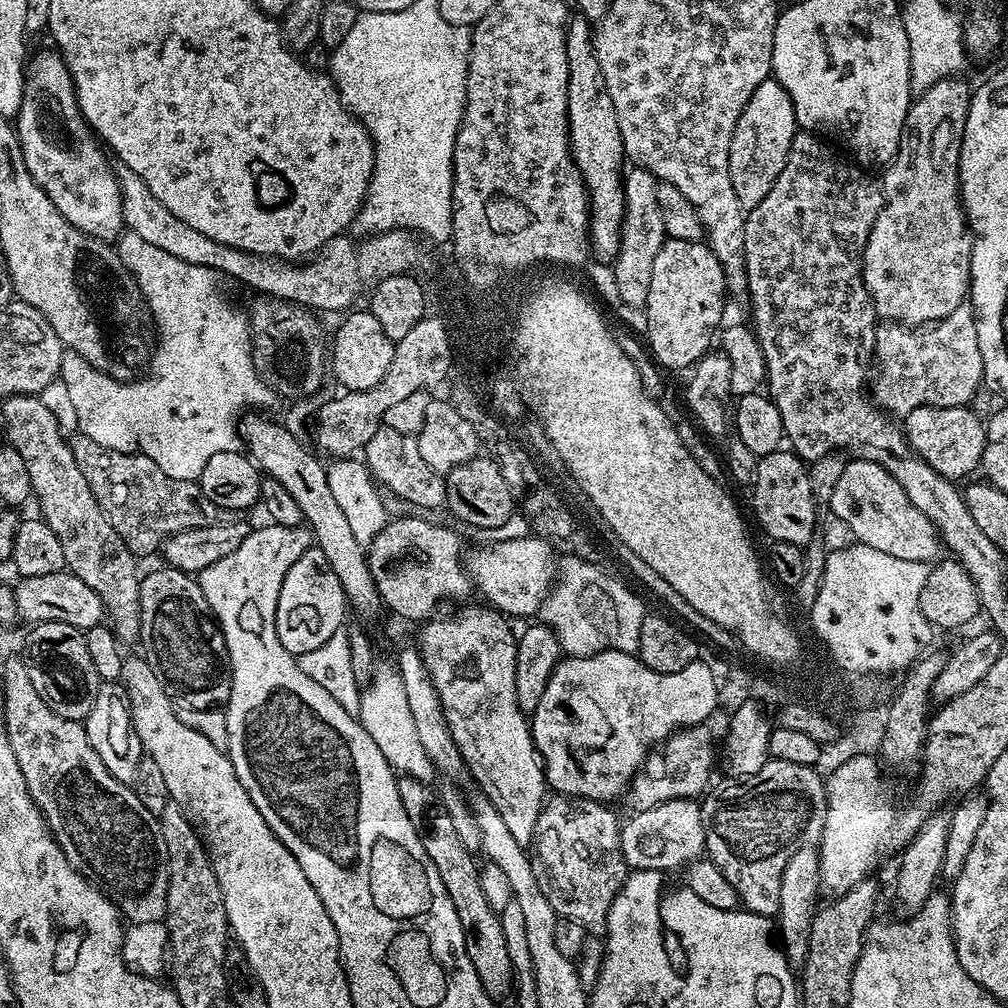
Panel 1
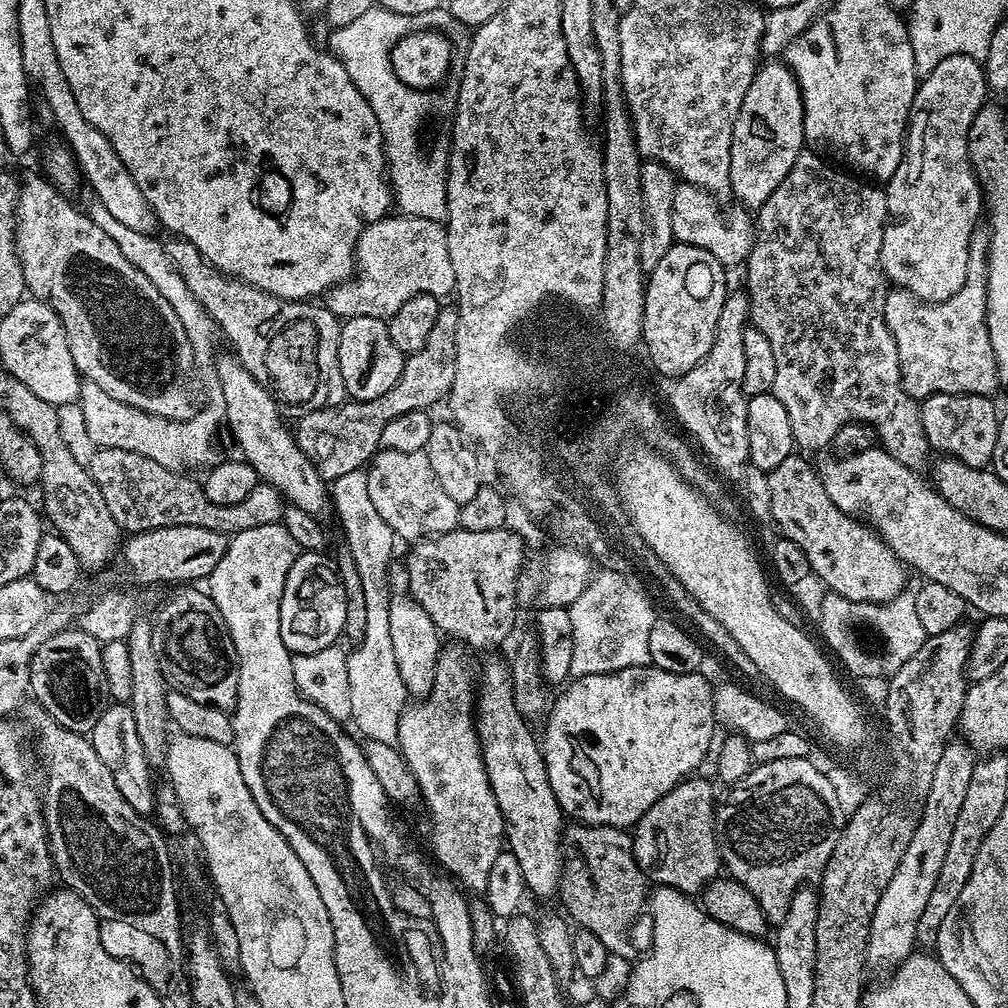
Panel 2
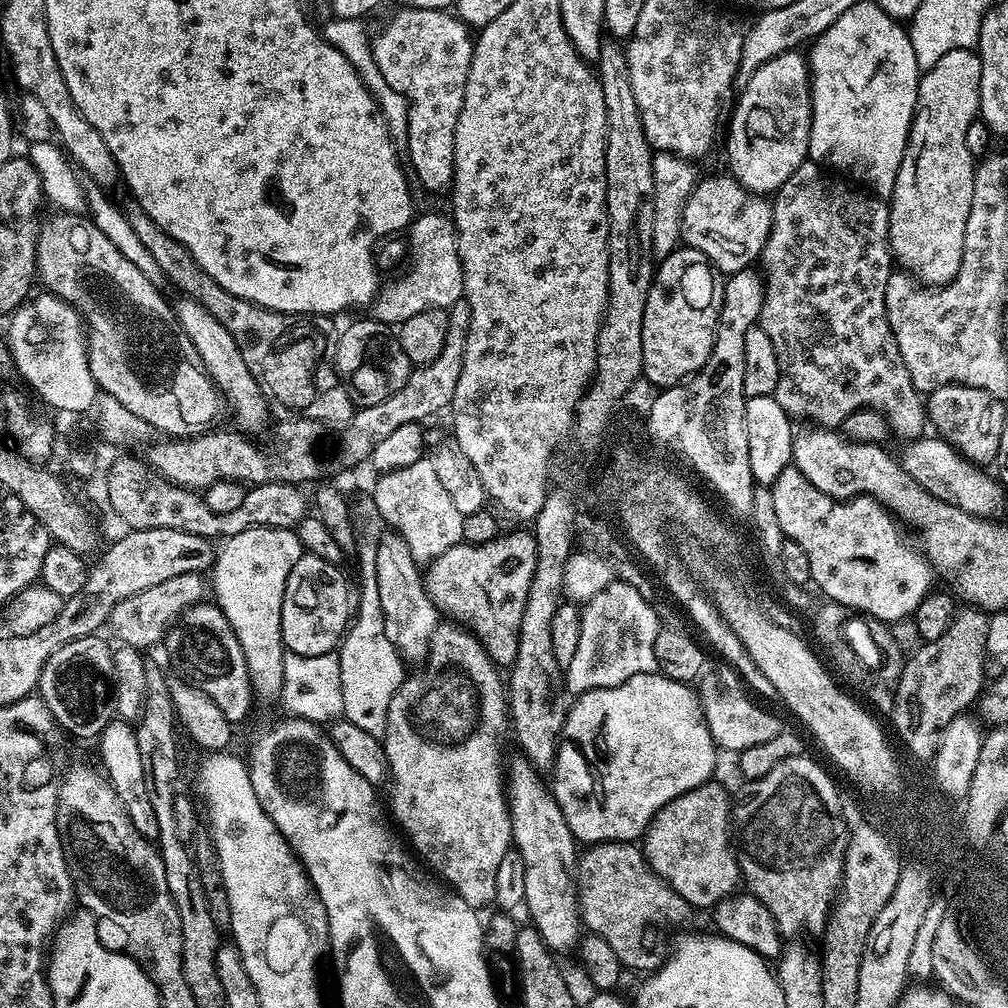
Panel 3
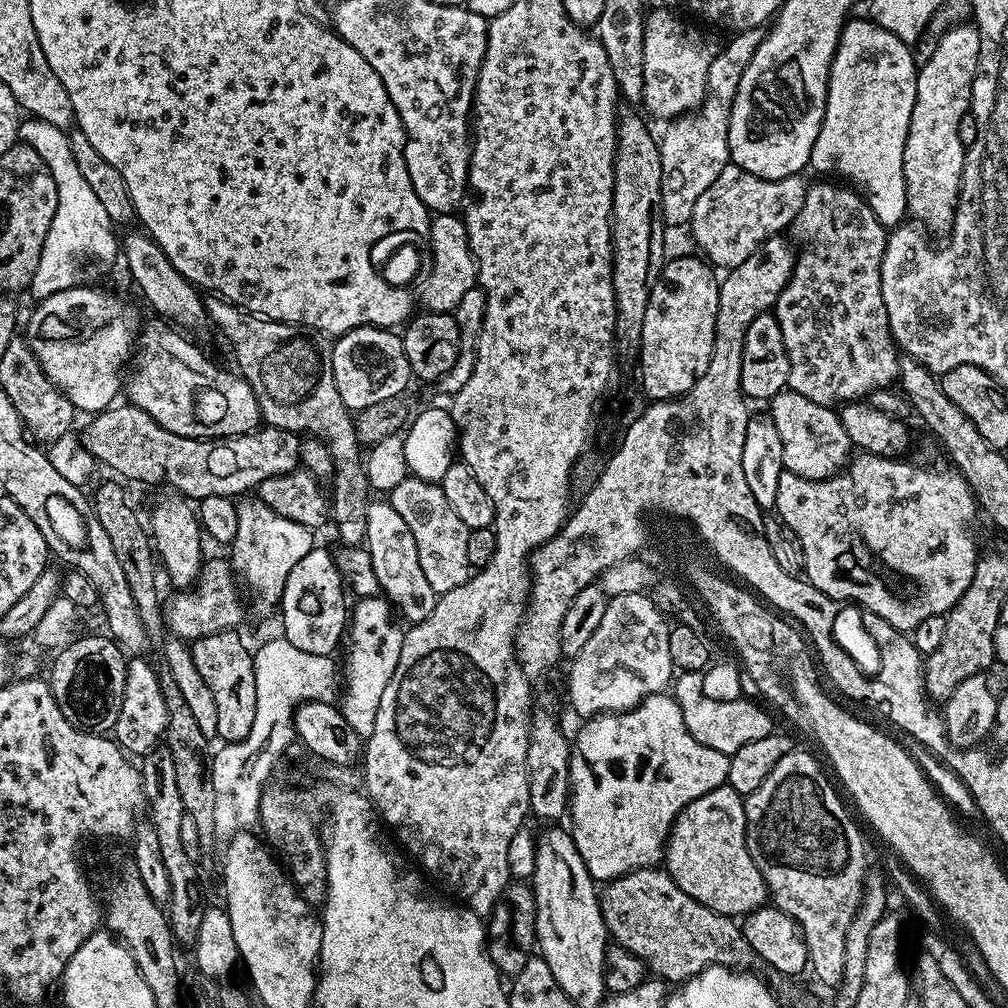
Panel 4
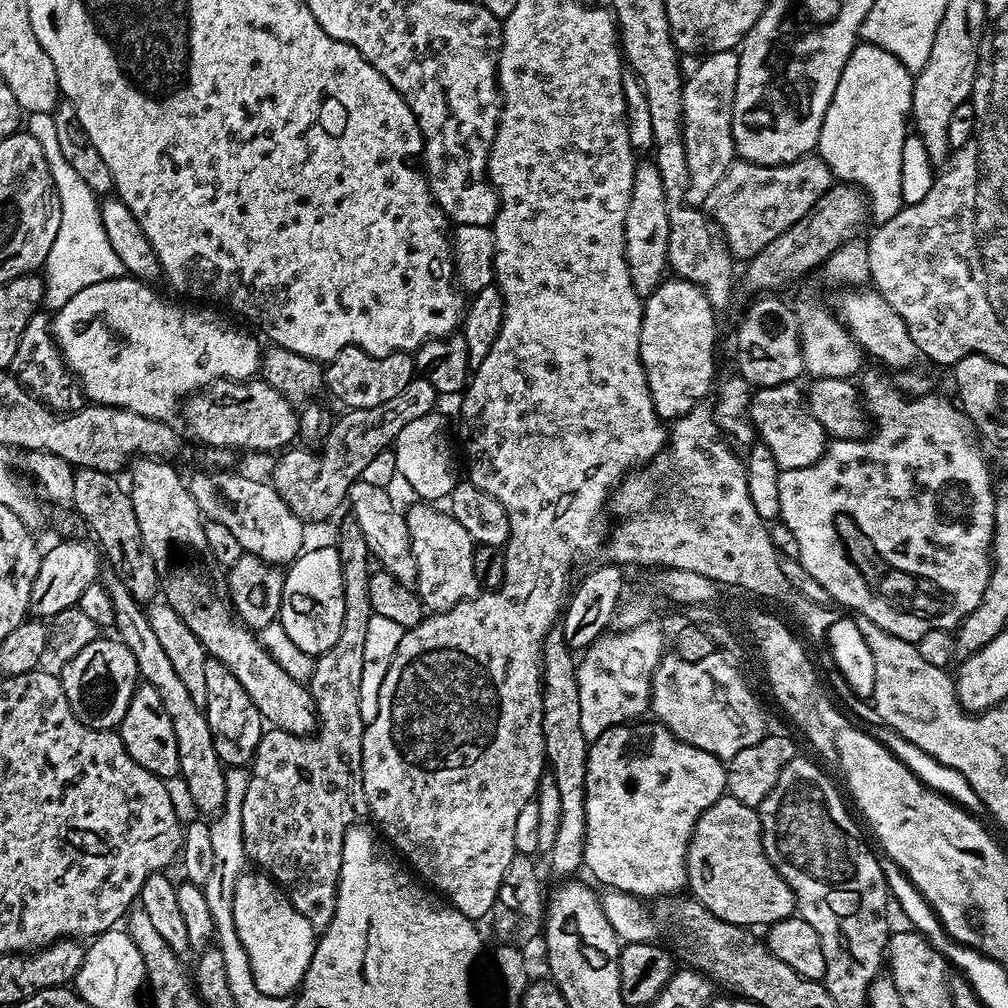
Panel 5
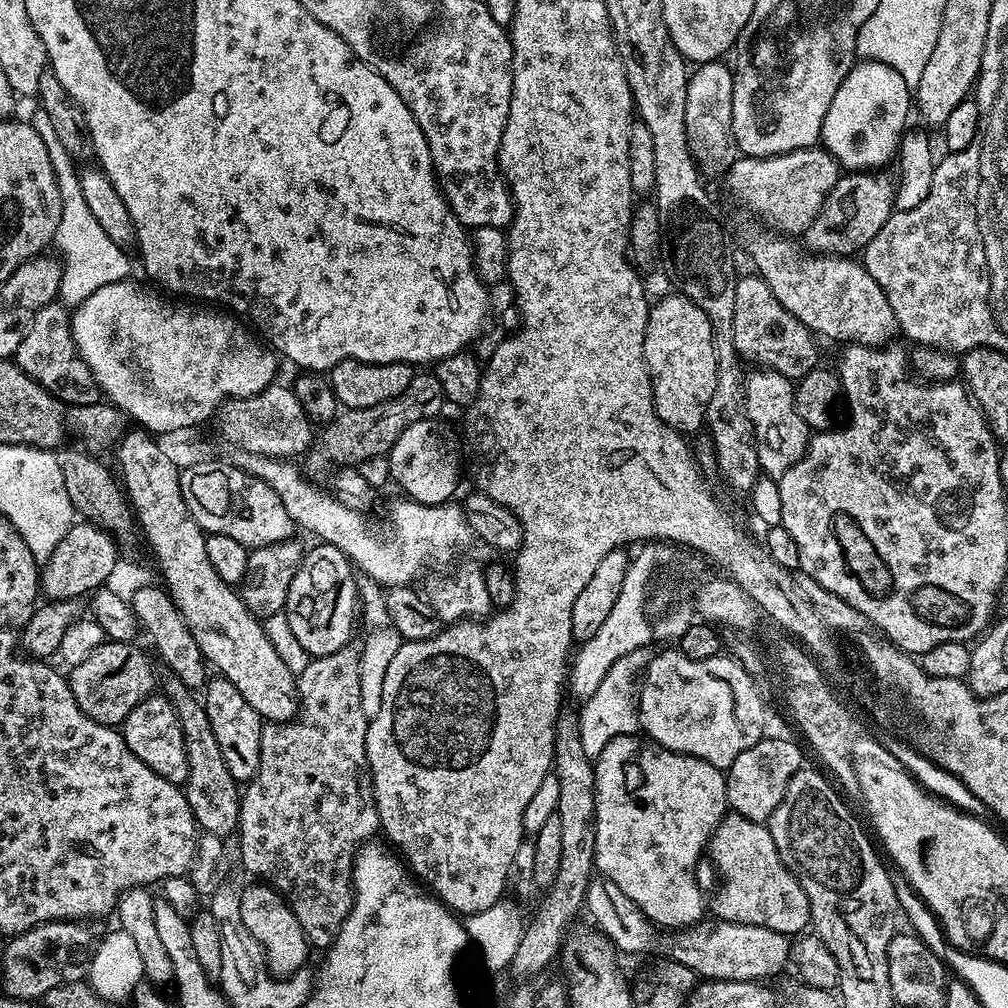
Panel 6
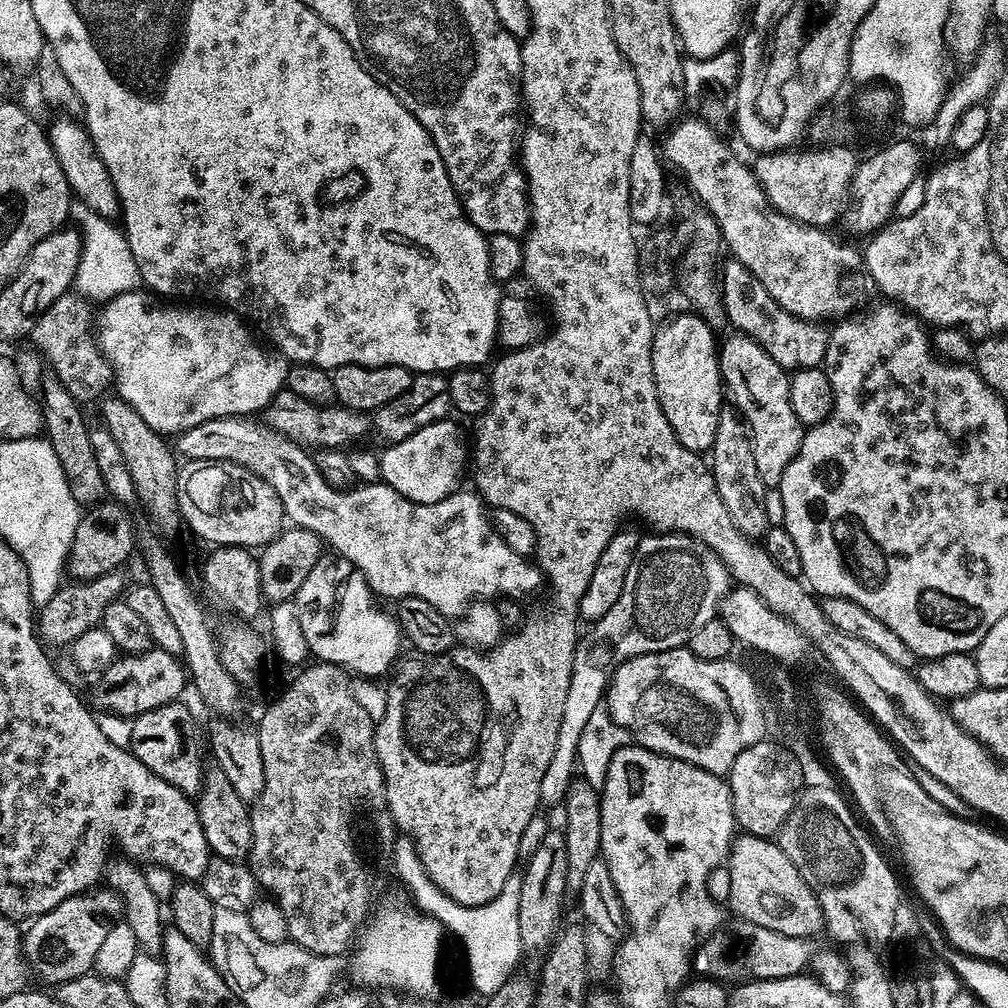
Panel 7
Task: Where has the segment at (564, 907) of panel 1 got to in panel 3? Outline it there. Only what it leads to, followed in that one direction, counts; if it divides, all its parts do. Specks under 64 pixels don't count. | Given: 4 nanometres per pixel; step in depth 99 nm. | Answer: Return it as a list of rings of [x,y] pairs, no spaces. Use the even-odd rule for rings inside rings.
[[[632,842],[585,847],[574,875],[583,927],[598,938],[604,938],[625,969],[633,968],[643,974],[657,971],[666,959],[666,952],[644,935],[655,924],[662,923],[672,908],[683,909],[685,902],[651,868],[643,851]]]

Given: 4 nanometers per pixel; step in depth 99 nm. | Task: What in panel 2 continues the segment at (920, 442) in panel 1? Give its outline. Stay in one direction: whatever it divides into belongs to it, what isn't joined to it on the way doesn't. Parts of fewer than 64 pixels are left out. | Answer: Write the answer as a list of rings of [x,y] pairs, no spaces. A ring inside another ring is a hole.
[[[934,394],[927,396],[920,404],[922,414],[922,430],[926,430],[929,449],[936,448],[945,457],[966,462],[971,468],[988,468],[993,463],[1000,429],[1000,416],[993,401],[987,396],[971,396],[970,394]]]

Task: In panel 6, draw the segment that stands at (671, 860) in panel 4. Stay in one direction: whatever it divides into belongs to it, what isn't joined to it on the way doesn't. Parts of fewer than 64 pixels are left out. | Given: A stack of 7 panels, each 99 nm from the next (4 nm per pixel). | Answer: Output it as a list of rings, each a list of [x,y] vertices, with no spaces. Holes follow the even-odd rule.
[[[729,811],[714,830],[710,856],[711,852],[712,860],[720,871],[720,889],[710,900],[710,912],[715,919],[766,926],[789,938],[809,927],[812,915],[806,890],[802,890],[798,878],[782,862],[767,823],[758,824],[742,818],[742,814]]]

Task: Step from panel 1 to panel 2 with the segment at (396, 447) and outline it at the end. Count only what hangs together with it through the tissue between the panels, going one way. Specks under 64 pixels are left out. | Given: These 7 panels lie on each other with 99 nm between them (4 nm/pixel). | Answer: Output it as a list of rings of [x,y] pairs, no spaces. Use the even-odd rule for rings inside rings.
[[[385,448],[377,451],[372,457],[366,471],[370,482],[370,498],[379,516],[386,521],[386,526],[390,526],[390,530],[401,541],[415,542],[433,536],[441,536],[447,532],[453,532],[459,525],[460,505],[454,502],[454,498],[446,495],[446,490],[442,490],[438,478],[434,478],[434,470],[430,470],[427,451],[403,452]]]

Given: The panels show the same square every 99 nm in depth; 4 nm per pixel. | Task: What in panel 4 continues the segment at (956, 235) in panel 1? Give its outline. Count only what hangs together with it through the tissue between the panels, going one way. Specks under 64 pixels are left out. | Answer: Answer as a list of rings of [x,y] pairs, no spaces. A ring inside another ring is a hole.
[[[961,22],[939,33],[940,41],[932,48],[928,61],[919,65],[916,73],[916,101],[910,114],[910,130],[904,147],[904,181],[908,199],[908,216],[929,233],[947,234],[956,217],[956,204],[960,201],[960,183],[964,177],[966,140],[960,137],[960,123],[972,107],[972,87],[978,70],[980,31],[975,23]]]

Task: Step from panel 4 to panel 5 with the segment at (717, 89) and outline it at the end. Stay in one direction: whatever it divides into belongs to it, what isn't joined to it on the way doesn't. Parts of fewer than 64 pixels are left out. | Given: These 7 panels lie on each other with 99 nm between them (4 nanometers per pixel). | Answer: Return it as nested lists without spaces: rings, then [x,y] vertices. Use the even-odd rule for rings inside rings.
[[[709,52],[684,81],[684,145],[688,167],[687,203],[703,205],[710,190],[722,182],[728,168],[737,159],[736,143],[732,137],[732,115],[738,82],[740,53]]]

